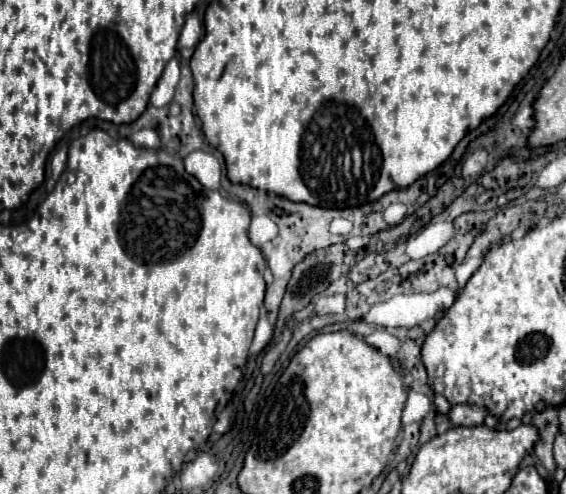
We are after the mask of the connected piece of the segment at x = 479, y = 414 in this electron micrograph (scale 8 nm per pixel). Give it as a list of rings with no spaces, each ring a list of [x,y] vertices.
[[[455,405],[451,407],[451,411],[447,413],[451,427],[475,427],[481,425],[483,419],[487,417],[487,411],[483,407],[475,407],[475,405]]]

